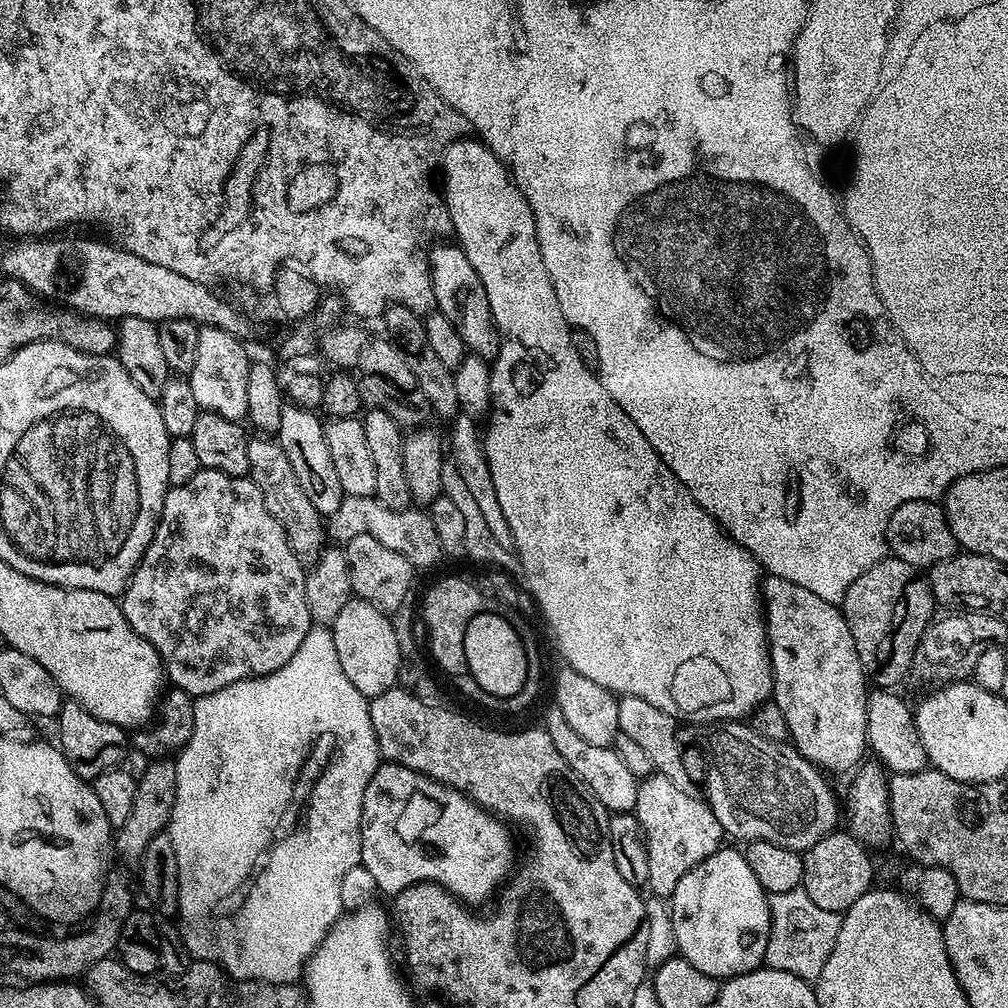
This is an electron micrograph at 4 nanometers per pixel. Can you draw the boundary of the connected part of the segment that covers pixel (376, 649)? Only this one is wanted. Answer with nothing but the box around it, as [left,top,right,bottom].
[330,599,401,697]

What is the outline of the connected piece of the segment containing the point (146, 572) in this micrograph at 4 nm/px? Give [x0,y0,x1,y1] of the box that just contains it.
[119,468,314,698]

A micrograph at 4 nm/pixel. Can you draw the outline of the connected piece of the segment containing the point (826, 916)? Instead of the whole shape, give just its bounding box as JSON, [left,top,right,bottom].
[764,890,841,982]

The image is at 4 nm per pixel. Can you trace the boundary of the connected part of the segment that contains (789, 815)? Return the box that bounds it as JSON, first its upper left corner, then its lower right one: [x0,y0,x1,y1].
[706,722,837,854]

